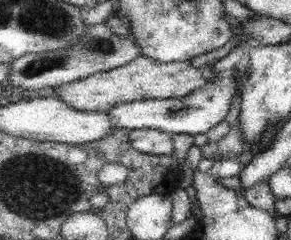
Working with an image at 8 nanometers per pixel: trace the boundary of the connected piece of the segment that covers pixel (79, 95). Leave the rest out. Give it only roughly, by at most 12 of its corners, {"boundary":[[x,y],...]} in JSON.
{"boundary":[[189,60],[131,63],[55,88],[69,107],[105,112],[185,97],[209,81]]}

